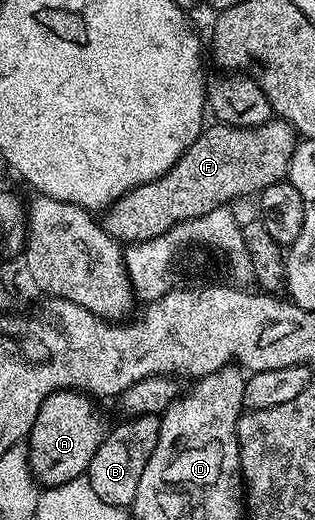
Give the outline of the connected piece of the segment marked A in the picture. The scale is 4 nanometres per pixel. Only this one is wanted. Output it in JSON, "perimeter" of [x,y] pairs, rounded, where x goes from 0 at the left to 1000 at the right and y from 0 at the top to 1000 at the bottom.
{"perimeter":[[[175,752],[117,787],[111,815],[98,821],[98,833],[83,842],[86,885],[98,890],[98,908],[111,913],[111,927],[140,938],[206,933],[206,925],[260,921],[273,915],[283,894],[295,887],[295,871],[321,856],[333,835],[327,806],[302,785],[305,769],[260,752]]]}

